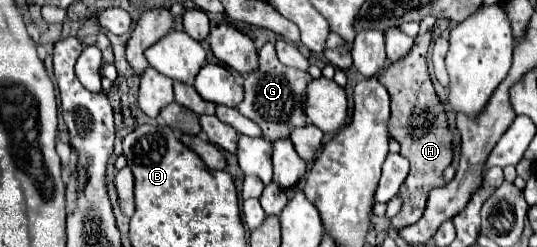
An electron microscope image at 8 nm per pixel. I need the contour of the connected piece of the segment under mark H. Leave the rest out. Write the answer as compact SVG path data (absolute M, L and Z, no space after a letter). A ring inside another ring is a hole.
M430 34L418 36L414 50L406 58L392 62L390 68L378 76L378 80L388 88L392 100L392 118L390 118L390 136L400 142L400 154L410 162L410 174L404 180L398 196L404 200L402 210L392 218L392 226L402 230L418 222L424 214L428 192L444 184L442 172L452 162L452 134L446 126L446 112L434 92L434 86L426 68L426 52L430 46Z

